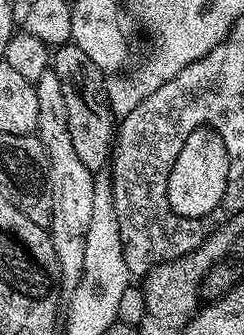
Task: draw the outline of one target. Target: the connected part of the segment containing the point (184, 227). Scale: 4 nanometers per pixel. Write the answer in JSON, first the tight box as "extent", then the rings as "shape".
{"extent":[109,137,208,275],"shape":[[[116,137],[112,165],[113,161],[114,169],[109,170],[112,199],[120,223],[124,263],[131,275],[151,273],[157,265],[180,260],[202,245],[208,236],[205,220],[176,215],[168,203],[166,186],[161,180],[155,181],[154,189],[138,185],[138,145],[130,145],[130,137]]]}

